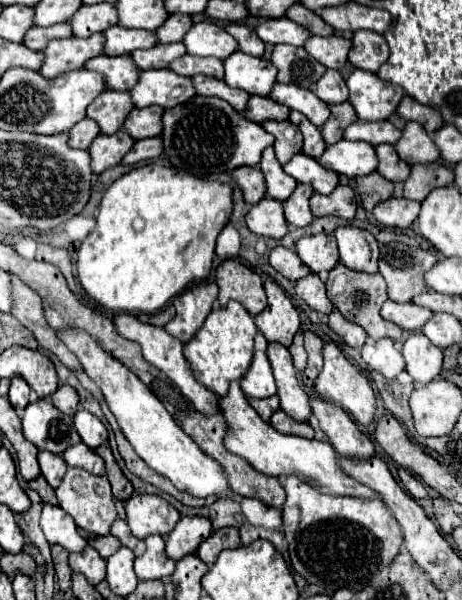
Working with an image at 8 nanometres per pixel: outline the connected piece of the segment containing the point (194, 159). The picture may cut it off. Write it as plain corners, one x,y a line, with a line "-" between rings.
193,97
189,103
177,105
163,115
163,143
169,163
181,171
213,177
223,171
233,171
241,165
257,165
265,147
273,145
275,137
261,125
247,121
227,101
217,97

